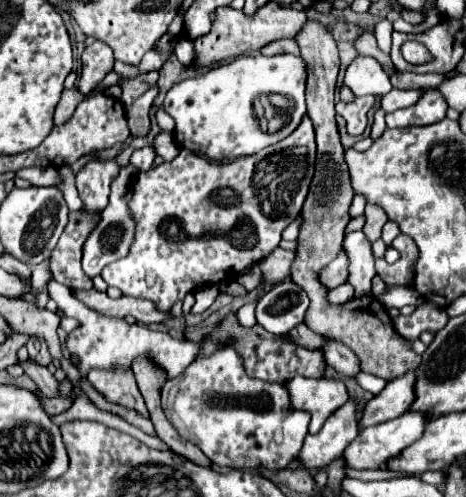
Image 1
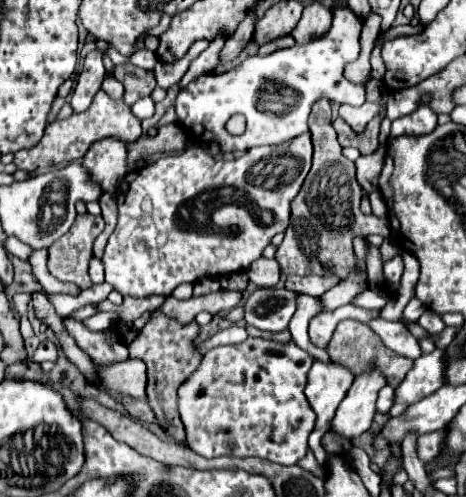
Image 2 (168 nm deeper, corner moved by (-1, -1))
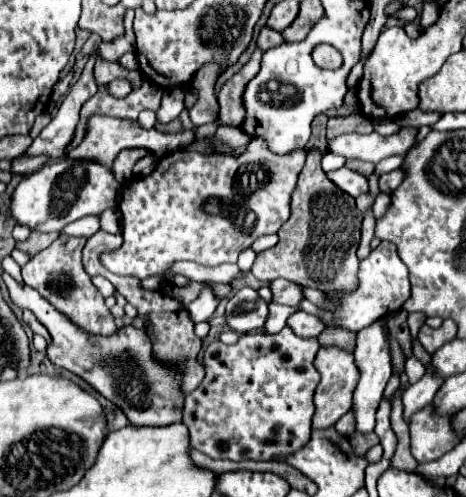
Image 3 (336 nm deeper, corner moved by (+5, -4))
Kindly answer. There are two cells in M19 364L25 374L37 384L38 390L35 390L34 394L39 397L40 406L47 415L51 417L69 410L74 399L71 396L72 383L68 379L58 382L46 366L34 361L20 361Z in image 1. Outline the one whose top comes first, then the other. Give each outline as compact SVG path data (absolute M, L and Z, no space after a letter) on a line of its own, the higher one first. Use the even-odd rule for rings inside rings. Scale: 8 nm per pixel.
M20 361L19 364L25 374L28 374L31 380L37 384L37 388L42 395L47 397L59 395L58 380L53 377L53 373L46 366L41 366L41 364L37 364L34 361Z
M65 379L59 381L58 385L59 395L55 397L44 396L39 390L35 390L34 392L34 394L39 397L40 406L50 417L66 412L74 402L74 399L71 396L72 383L70 383L68 379Z

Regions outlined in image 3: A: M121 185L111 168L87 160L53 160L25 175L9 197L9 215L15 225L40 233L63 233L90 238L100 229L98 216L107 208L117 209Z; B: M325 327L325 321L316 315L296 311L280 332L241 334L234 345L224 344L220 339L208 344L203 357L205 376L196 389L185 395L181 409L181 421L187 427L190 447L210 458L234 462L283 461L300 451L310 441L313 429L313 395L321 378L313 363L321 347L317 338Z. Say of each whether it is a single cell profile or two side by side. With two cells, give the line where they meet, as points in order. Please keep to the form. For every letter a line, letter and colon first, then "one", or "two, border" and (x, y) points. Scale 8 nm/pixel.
A: two, border (97, 216), (93, 214), (83, 215), (70, 222), (62, 230), (63, 232)
B: two, border (287, 324), (300, 337), (316, 339)

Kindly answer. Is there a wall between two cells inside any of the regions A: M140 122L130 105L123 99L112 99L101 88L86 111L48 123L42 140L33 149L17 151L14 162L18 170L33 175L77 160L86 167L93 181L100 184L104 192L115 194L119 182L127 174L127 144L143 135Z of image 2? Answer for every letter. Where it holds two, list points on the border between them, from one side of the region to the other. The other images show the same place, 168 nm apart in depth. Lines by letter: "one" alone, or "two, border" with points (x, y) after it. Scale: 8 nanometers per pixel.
A: two, border (126, 144), (115, 136), (105, 136), (96, 140), (85, 151), (80, 160)

